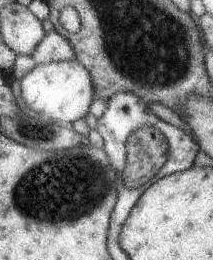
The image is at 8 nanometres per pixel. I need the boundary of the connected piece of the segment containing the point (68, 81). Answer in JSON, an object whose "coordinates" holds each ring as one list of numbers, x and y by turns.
{"coordinates":[[73,58,64,62,37,64,19,80,24,108,60,125,72,125,89,114,93,102,93,86,88,71]]}

